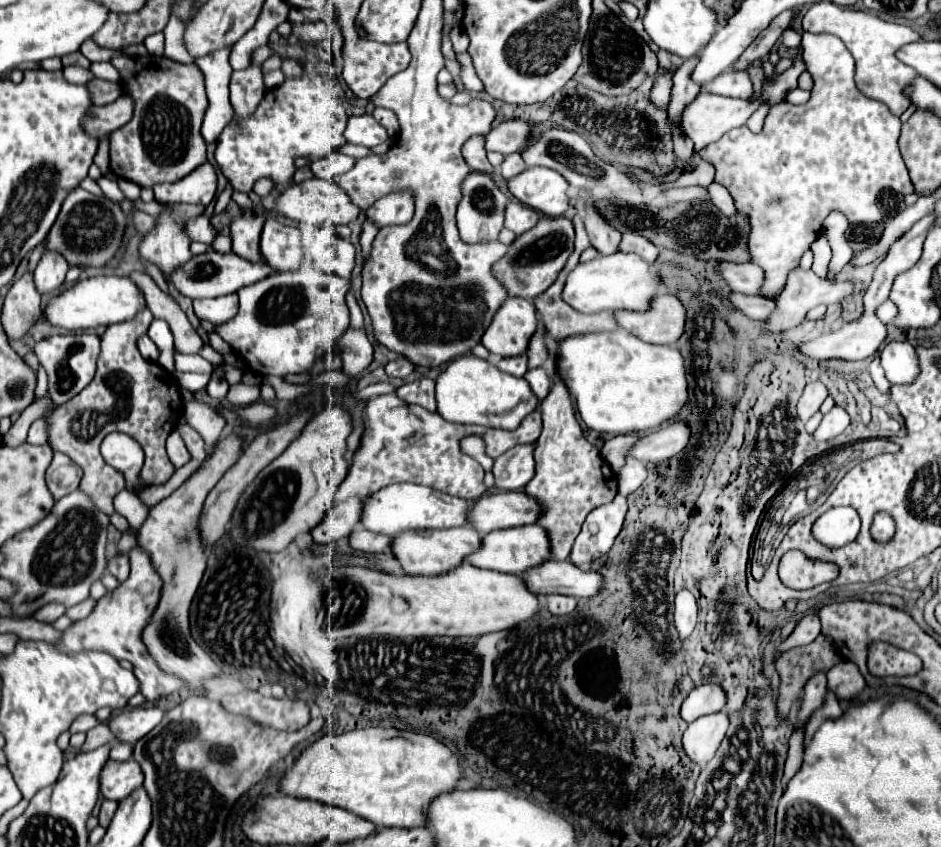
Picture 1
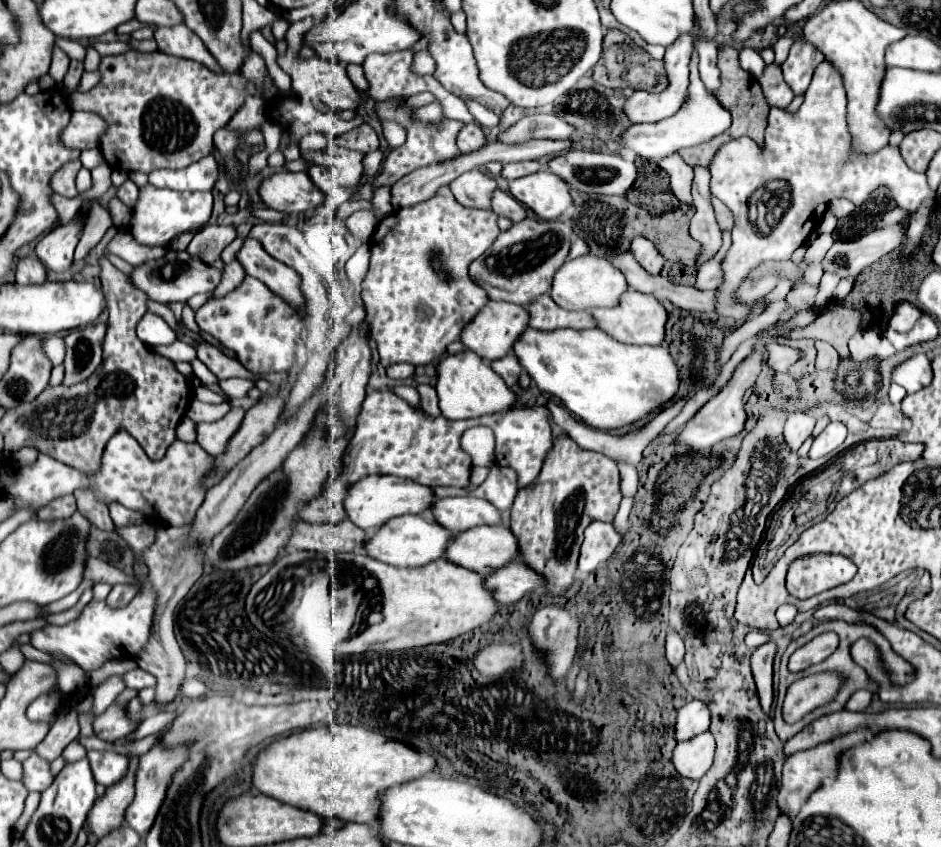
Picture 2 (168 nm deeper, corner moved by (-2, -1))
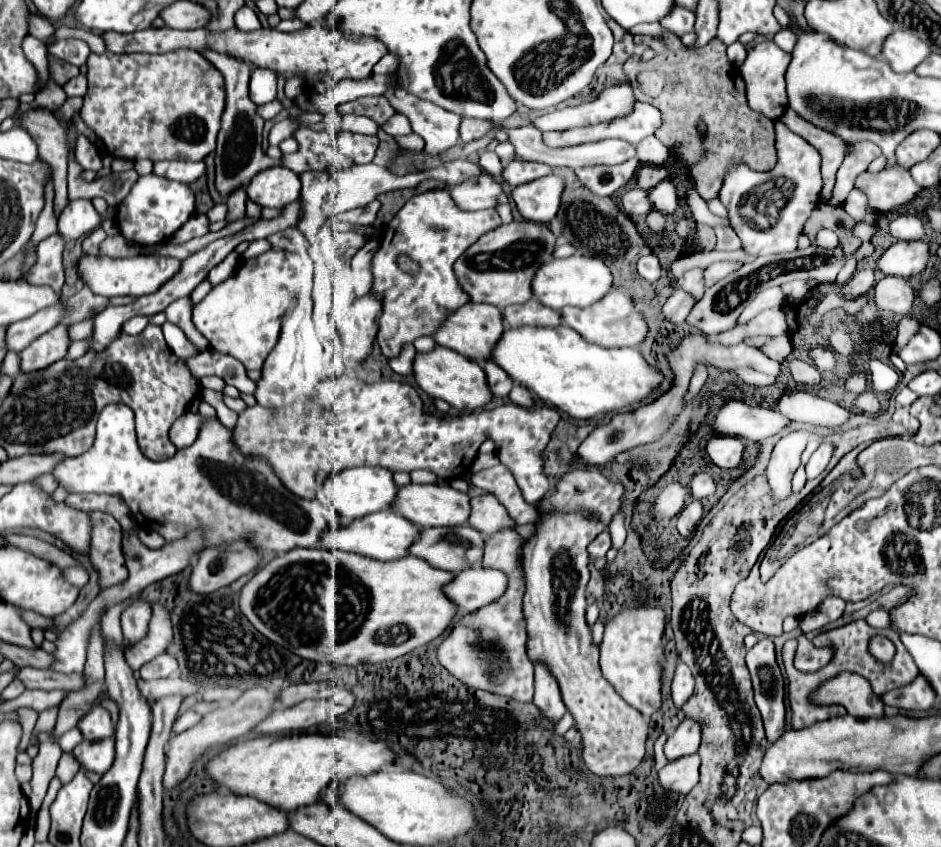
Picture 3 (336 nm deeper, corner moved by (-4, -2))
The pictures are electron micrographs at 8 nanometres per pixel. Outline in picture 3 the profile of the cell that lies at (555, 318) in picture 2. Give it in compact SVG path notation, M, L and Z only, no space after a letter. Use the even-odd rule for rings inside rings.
M530 298L526 304L504 308L504 320L506 320L506 326L510 326L510 328L520 328L520 326L554 328L554 326L562 324L562 314L558 310L550 310L544 304L538 304L538 300Z

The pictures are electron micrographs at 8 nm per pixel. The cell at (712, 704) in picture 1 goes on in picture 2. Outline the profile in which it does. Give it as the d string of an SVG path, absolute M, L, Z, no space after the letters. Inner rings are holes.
M694 699L678 711L676 741L688 741L700 733L706 733L708 727L710 727L708 707L704 707L704 703L700 703L698 699Z

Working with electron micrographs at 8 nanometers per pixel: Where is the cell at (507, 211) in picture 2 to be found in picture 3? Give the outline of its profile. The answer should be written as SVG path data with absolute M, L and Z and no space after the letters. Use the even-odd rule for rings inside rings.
M482 172L478 178L470 178L464 184L448 186L454 202L464 210L486 210L496 208L498 204L508 204L508 196L502 186L490 178L490 174Z

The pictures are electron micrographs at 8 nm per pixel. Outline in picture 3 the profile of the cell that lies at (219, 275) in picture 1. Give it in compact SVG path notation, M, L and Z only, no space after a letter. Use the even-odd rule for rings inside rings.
M84 256L80 260L80 276L82 280L96 292L108 298L114 296L146 296L154 294L166 280L174 278L180 270L180 260L176 258L166 258L166 256L134 256L134 258L108 258L108 256Z

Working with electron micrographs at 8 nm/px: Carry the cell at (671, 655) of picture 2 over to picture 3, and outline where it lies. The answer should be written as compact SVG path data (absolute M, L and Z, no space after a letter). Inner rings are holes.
M678 662L674 678L672 678L672 700L680 708L694 690L694 678L690 674L690 668L684 662Z

